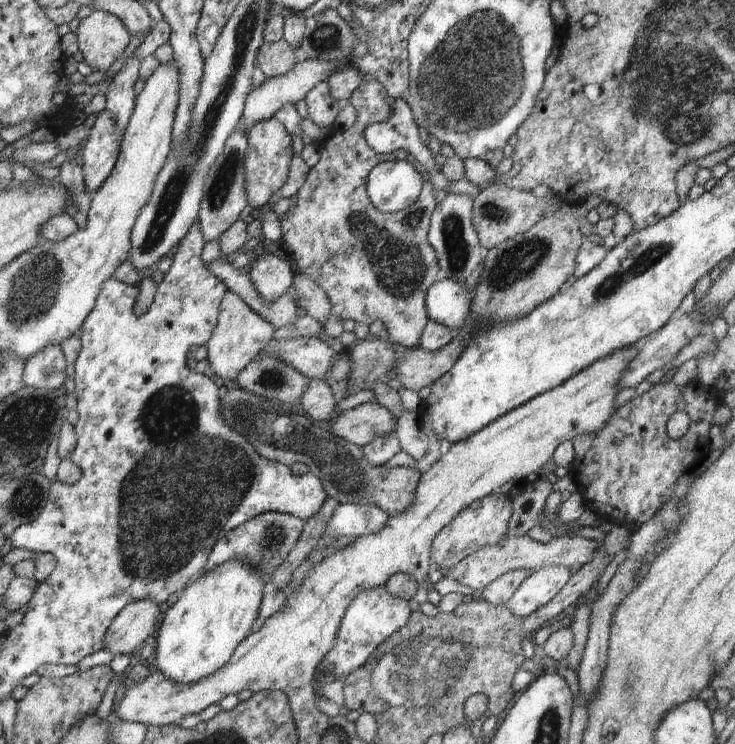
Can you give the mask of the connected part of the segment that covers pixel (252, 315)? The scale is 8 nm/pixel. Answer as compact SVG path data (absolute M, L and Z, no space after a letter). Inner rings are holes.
M228 291L223 297L219 307L219 314L211 340L208 346L208 364L220 378L224 380L237 380L240 372L251 364L259 353L262 353L277 329L256 312L253 312L240 296Z

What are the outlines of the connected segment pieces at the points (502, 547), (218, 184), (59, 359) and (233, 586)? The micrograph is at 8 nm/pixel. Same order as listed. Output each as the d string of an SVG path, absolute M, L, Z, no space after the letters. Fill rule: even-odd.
M527 535L522 537L506 537L494 547L488 546L478 550L475 554L464 558L453 568L444 570L444 576L452 579L454 585L460 583L473 590L484 589L488 584L511 571L521 569L541 570L543 567L563 565L568 568L582 566L591 562L597 556L597 549L602 541L590 541L576 535L559 537L548 542L539 544L531 540Z
M237 130L230 134L229 140L225 143L223 152L218 156L204 184L204 193L197 222L201 231L201 236L206 243L218 242L218 240L237 221L240 213L248 205L245 192L244 181L244 160L247 144L247 130Z
M59 345L40 350L35 356L32 356L25 362L22 381L26 387L46 390L54 390L64 386L67 378L64 356Z
M230 560L222 567L200 576L192 585L186 586L180 593L180 599L172 607L164 607L164 613L158 624L156 666L164 679L178 685L198 683L228 664L241 641L252 632L252 626L259 617L258 610L263 590L268 583L270 582L266 577L248 567L245 562Z

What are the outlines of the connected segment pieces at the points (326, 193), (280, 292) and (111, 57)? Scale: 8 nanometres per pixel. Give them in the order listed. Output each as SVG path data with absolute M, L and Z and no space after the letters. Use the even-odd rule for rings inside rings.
M362 80L350 98L351 106L356 109L356 123L349 130L336 129L332 135L322 140L319 144L320 160L310 168L303 188L296 194L296 206L279 220L282 243L291 253L286 258L294 260L297 270L324 290L331 303L333 316L339 317L342 321L353 320L366 326L380 320L392 342L404 350L410 350L419 347L420 336L429 320L425 306L426 292L442 277L435 251L427 240L431 217L438 204L428 174L417 162L414 162L413 168L422 178L422 191L412 207L385 214L378 213L370 203L365 185L374 166L387 161L413 162L412 156L404 150L382 155L374 152L366 143L365 129L369 125L388 121L388 116L391 116L391 108L385 100L386 94L382 84L373 80ZM394 224L406 228L406 232L412 236L408 240L404 240L404 236L392 238Z
M271 253L260 256L248 273L256 293L270 303L279 300L287 292L294 276L294 270L287 260Z
M93 10L75 32L79 51L94 71L108 70L130 42L124 24L111 13Z

